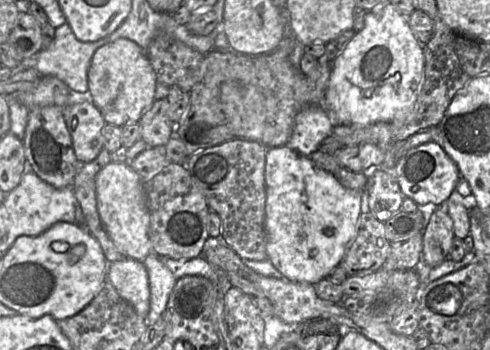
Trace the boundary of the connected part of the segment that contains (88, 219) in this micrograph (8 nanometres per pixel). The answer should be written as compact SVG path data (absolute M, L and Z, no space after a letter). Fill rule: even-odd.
M104 147L91 162L77 160L77 171L73 182L73 190L80 204L85 224L89 232L98 240L106 260L110 262L123 259L125 256L116 248L100 219L97 209L95 177L111 160L111 153Z

